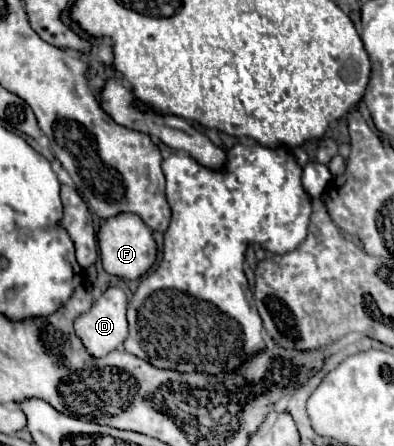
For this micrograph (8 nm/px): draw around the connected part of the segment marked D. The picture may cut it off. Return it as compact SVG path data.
M107 288L101 298L97 298L91 306L91 310L75 320L77 336L83 340L87 352L95 358L107 356L111 350L121 348L127 340L127 296L121 288Z

